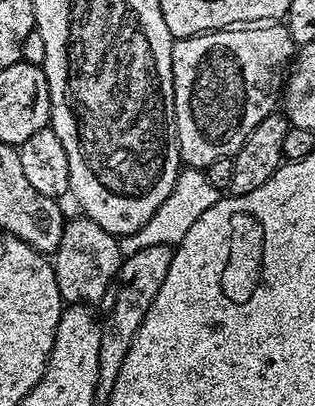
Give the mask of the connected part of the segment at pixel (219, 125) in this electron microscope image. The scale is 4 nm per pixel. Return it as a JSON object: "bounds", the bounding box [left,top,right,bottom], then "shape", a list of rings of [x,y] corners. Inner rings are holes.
{"bounds":[172,23,295,171],"shape":[[[282,23],[215,29],[213,33],[198,33],[195,37],[175,40],[172,47],[174,126],[181,164],[205,171],[216,159],[233,158],[240,147],[244,147],[244,139],[252,135],[252,127],[279,108],[280,94],[295,54],[295,39]]]}

